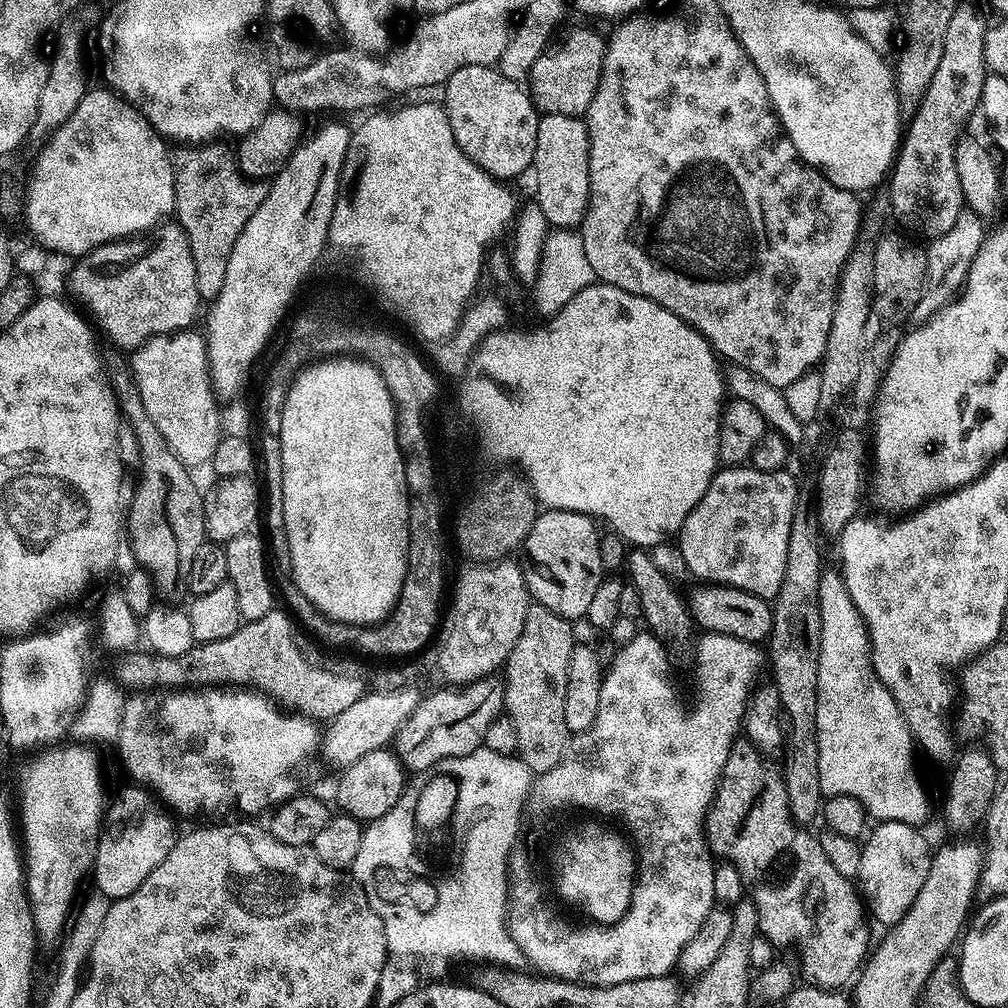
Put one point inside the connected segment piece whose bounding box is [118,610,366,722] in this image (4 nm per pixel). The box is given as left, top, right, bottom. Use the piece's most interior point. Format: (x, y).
(262, 654)

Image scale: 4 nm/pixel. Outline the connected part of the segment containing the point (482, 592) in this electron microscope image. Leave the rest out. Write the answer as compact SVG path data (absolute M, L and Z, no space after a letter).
M505 558L495 562L476 562L456 580L456 589L451 589L452 605L447 605L438 628L440 653L436 660L440 663L440 672L447 683L452 686L468 684L471 680L481 680L484 676L493 675L507 661L514 650L514 642L518 642L518 634L522 634L522 626L526 623L526 610L530 603L524 569L515 559Z

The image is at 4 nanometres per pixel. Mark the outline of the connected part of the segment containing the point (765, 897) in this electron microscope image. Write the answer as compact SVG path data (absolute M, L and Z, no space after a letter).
M738 738L732 743L730 754L722 766L712 805L704 817L704 839L707 851L713 857L720 856L716 858L732 863L738 874L742 874L758 910L759 935L765 936L772 944L796 943L800 947L798 959L803 975L808 975L807 979L813 985L840 990L848 979L851 981L861 971L870 952L869 921L861 893L853 881L834 870L819 839L797 826L790 814L783 771L777 761L775 764L747 738Z

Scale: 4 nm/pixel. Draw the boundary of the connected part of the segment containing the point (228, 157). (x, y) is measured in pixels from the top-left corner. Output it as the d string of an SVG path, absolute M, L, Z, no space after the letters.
M214 142L205 146L196 146L184 161L179 161L176 168L176 207L175 223L180 225L190 244L190 254L194 262L194 278L198 284L201 301L211 302L222 290L222 282L226 282L226 262L234 250L234 242L238 242L238 234L242 234L242 226L250 222L250 214L262 206L268 193L268 180L250 180L240 175L236 167L233 153L223 148L223 143Z

